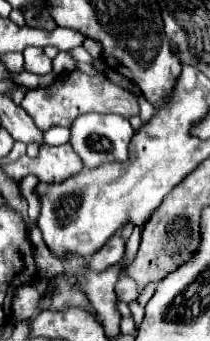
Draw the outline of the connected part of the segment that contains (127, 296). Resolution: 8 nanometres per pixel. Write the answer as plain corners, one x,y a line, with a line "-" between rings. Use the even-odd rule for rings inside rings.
125,270
121,273
121,278
116,284
115,291
118,299
128,305
138,297
137,285
133,280
125,276

